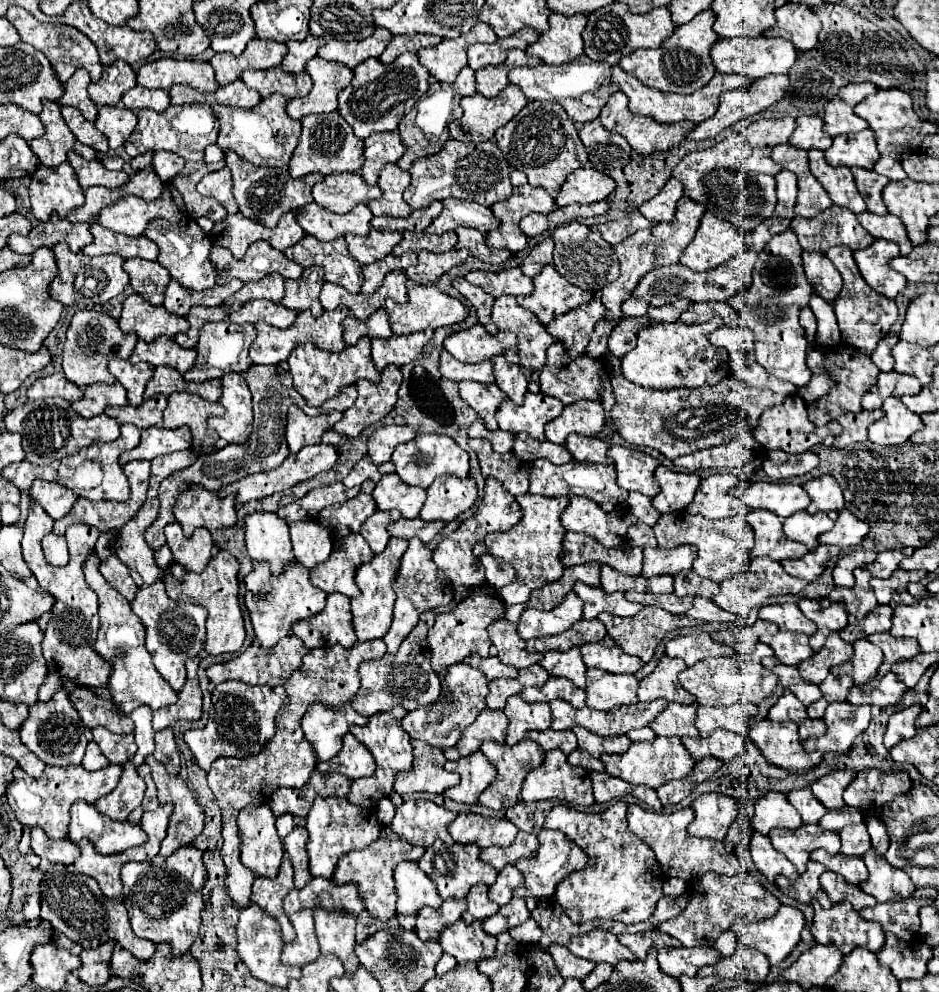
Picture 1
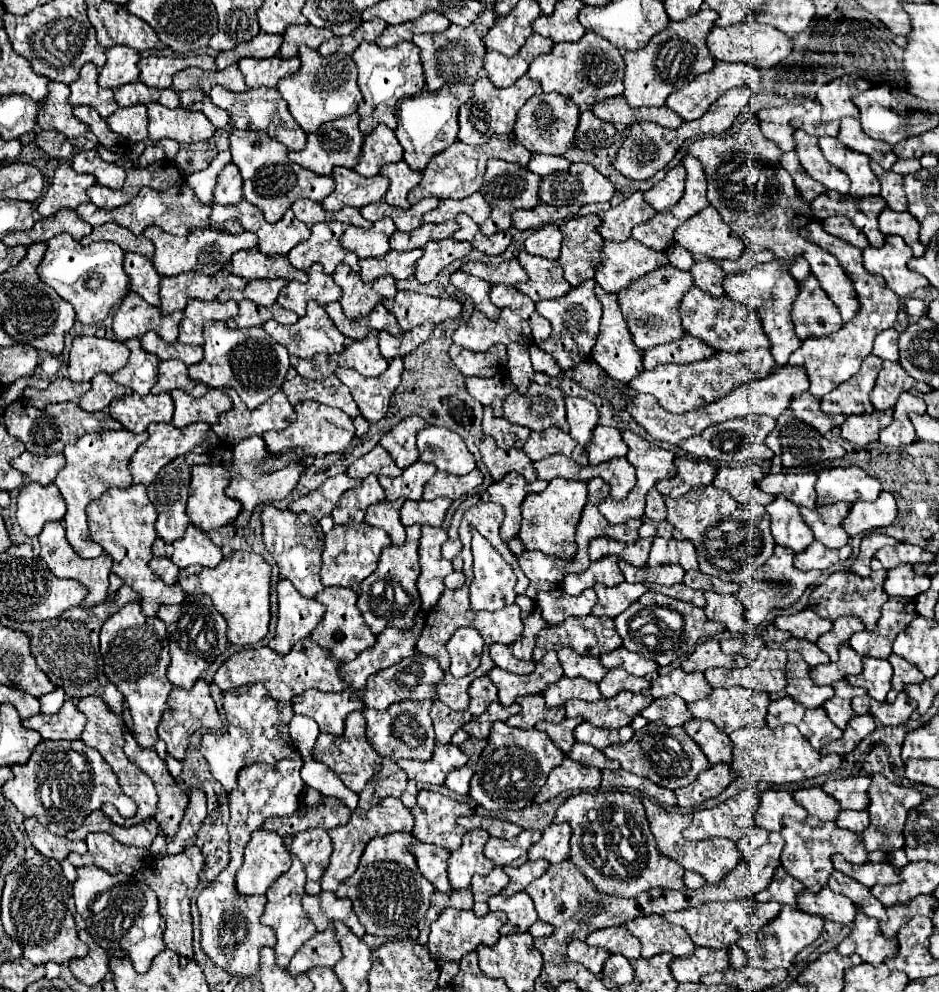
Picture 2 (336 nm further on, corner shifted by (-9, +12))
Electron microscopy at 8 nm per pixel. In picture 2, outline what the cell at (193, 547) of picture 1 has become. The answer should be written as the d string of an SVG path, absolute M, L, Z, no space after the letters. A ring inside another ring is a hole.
M189 524L187 532L181 540L173 542L173 556L171 560L179 566L179 568L187 568L193 564L201 564L201 566L209 566L215 568L219 564L219 560L223 560L221 550L209 540L209 536L197 526Z

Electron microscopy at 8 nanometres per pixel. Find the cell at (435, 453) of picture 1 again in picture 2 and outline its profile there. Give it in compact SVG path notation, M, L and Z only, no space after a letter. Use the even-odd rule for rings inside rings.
M427 424L417 436L417 448L421 452L419 460L435 464L437 470L457 476L475 470L475 458L463 438L447 428Z

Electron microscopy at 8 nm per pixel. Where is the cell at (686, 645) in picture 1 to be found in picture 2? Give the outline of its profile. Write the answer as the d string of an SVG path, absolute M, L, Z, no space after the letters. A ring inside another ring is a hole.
M717 640L701 642L695 652L681 664L683 672L705 672L709 668L745 668L747 660L743 656L727 656L721 652Z

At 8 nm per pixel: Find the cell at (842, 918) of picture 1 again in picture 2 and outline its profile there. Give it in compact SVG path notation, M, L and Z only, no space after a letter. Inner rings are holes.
M857 912L851 934L837 946L839 954L859 954L863 962L869 962L873 966L879 966L885 962L885 958L895 956L897 950L897 938L885 938L883 932L879 932L879 922L863 916L863 912Z

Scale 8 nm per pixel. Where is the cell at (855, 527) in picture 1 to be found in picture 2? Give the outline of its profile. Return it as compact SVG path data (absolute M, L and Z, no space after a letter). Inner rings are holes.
M881 492L875 502L853 504L847 518L843 520L845 532L853 538L875 528L891 526L897 518L897 504L891 492Z

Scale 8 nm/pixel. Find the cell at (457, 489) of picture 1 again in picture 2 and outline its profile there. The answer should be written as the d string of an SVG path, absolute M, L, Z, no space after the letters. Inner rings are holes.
M475 468L473 472L465 474L465 476L453 476L447 472L435 472L435 476L427 482L425 492L423 492L423 500L435 500L439 496L457 500L461 496L465 496L469 490L477 488L483 482L483 474Z

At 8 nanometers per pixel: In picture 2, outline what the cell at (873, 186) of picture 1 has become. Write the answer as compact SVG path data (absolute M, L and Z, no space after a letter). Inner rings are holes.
M871 162L871 170L875 172L875 176L881 182L881 196L887 200L887 206L895 208L897 212L907 210L907 198L905 198L905 190L903 190L903 176L895 174L891 170L883 170L875 162Z

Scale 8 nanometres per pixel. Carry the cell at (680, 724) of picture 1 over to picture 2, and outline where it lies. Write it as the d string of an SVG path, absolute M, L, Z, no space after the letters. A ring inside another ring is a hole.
M667 696L667 698L653 700L653 704L647 706L641 712L641 716L647 718L649 722L663 722L667 726L683 726L689 720L693 720L691 712L687 710L685 700L679 696Z

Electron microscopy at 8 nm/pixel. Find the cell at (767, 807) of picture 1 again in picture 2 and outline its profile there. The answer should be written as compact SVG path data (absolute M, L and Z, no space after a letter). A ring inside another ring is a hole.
M765 790L761 794L761 806L755 812L755 824L769 832L781 832L785 816L793 820L805 820L807 812L793 800L789 792Z

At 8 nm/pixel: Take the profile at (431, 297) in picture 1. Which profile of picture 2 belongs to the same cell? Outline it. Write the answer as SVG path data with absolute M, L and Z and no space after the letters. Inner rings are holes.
M401 290L395 298L381 300L381 304L395 314L401 330L411 330L423 322L439 324L449 318L457 318L461 314L461 302L451 298L433 298L417 292Z

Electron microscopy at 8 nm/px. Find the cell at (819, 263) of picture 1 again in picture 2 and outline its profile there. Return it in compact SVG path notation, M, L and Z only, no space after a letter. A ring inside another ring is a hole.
M811 222L809 226L801 228L799 234L805 240L811 240L813 244L819 244L821 248L829 250L839 260L839 264L845 268L845 272L853 280L853 286L855 286L855 290L859 294L859 302L861 302L861 308L859 308L857 316L849 324L845 324L839 332L823 336L823 338L807 338L807 340L803 340L801 346L795 350L795 354L789 358L789 366L801 366L801 368L807 370L809 380L811 380L809 392L821 398L827 392L831 392L833 388L837 388L837 384L847 382L851 376L855 376L859 372L861 362L873 350L875 336L879 332L887 330L887 328L893 328L901 302L899 302L899 296L895 296L895 292L891 292L883 284L883 276L875 276L875 274L871 274L871 272L867 272L863 268L863 250L859 250L859 248L855 248L855 246L851 246L851 244L843 242L843 240L837 240L835 236L827 234L821 228L821 222Z

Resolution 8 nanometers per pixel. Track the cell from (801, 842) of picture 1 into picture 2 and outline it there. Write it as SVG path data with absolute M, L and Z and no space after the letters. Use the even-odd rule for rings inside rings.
M811 816L805 822L797 822L797 820L789 818L789 820L785 820L785 828L781 834L785 838L785 848L781 852L781 866L785 868L785 872L789 876L803 882L809 892L819 892L827 884L827 880L833 872L831 858L835 854L845 856L845 860L851 864L869 862L867 850L863 848L863 842L861 842L861 836L857 836L855 832L847 832L847 830L839 828L835 822L813 820Z

